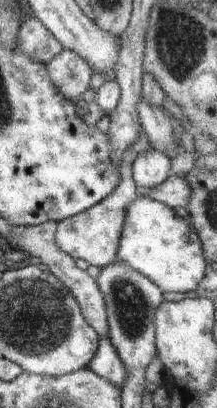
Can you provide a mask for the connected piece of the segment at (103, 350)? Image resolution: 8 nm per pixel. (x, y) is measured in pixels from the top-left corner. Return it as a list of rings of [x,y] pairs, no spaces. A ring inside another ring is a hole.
[[[107,335],[99,337],[99,346],[95,356],[89,361],[88,367],[99,376],[105,377],[117,385],[118,389],[122,389],[126,377],[126,368]]]

